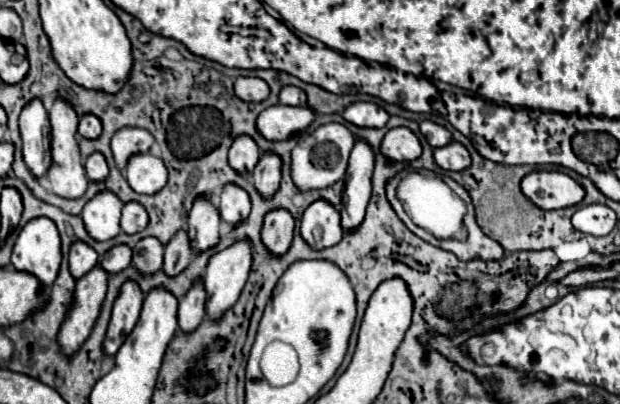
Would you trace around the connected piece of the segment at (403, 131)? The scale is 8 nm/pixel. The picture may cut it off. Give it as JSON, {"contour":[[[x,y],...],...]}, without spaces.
{"contour":[[[397,127],[397,129],[391,129],[383,137],[381,155],[395,163],[413,161],[413,159],[421,157],[421,143],[407,127]]]}

